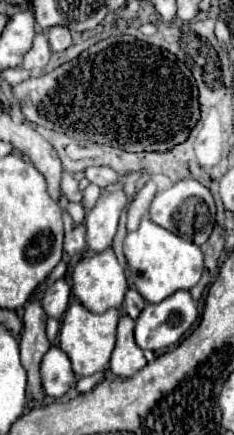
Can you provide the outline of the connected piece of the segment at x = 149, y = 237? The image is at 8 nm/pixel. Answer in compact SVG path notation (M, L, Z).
M143 219L139 229L129 233L125 243L125 257L129 265L131 281L135 283L137 291L145 297L147 303L159 303L165 297L173 295L181 289L191 289L197 285L197 281L203 275L203 253L201 249L187 239L181 239L179 235L159 227L151 219Z

